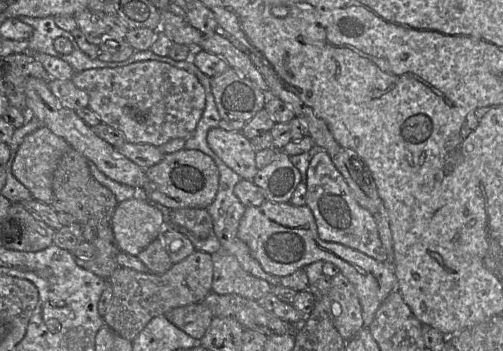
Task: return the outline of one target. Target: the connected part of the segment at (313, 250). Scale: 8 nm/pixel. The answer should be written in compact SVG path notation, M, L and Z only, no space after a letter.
M266 200L259 206L247 207L239 224L238 237L249 247L251 254L260 263L264 271L278 277L288 276L298 269L306 268L316 261L325 261L336 265L340 273L348 278L355 287L362 306L362 316L365 328L368 328L372 323L375 313L383 301L397 288L397 278L389 263L379 262L341 243L323 241L318 235L313 213L307 205L295 206L290 202L275 203Z

